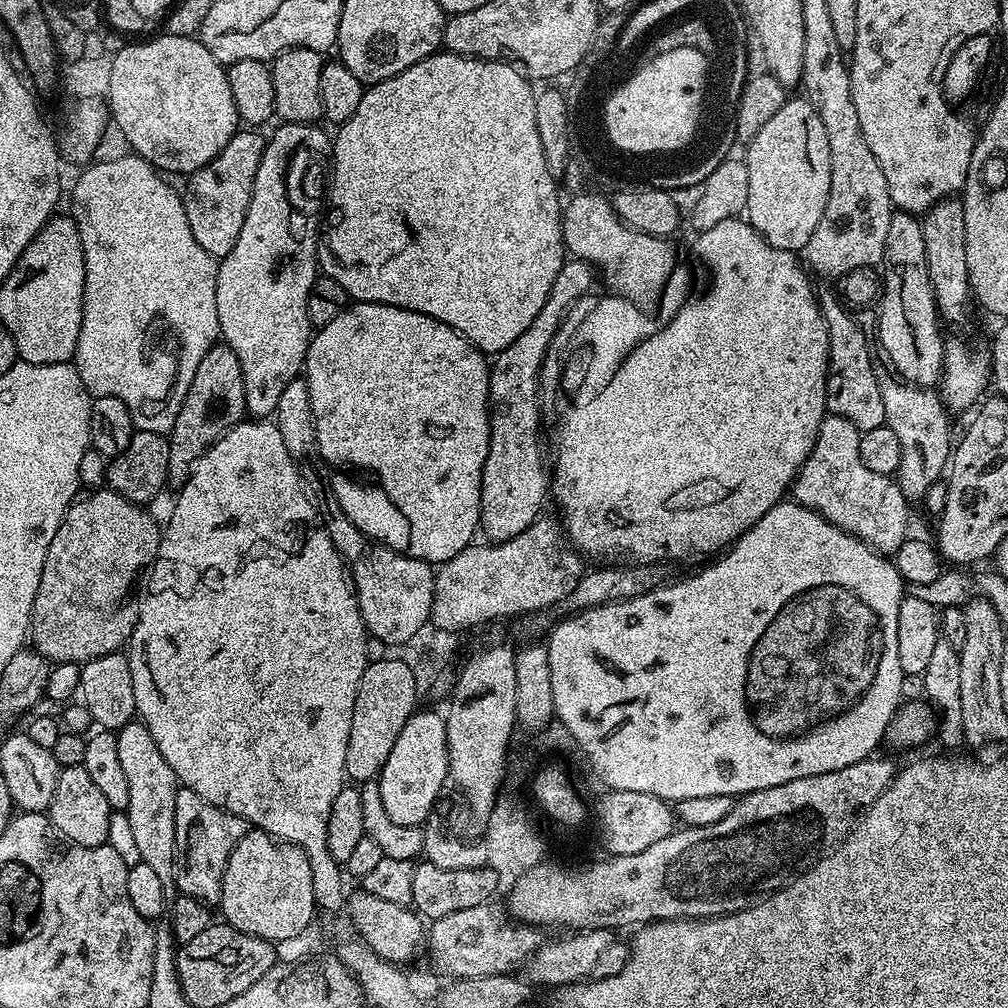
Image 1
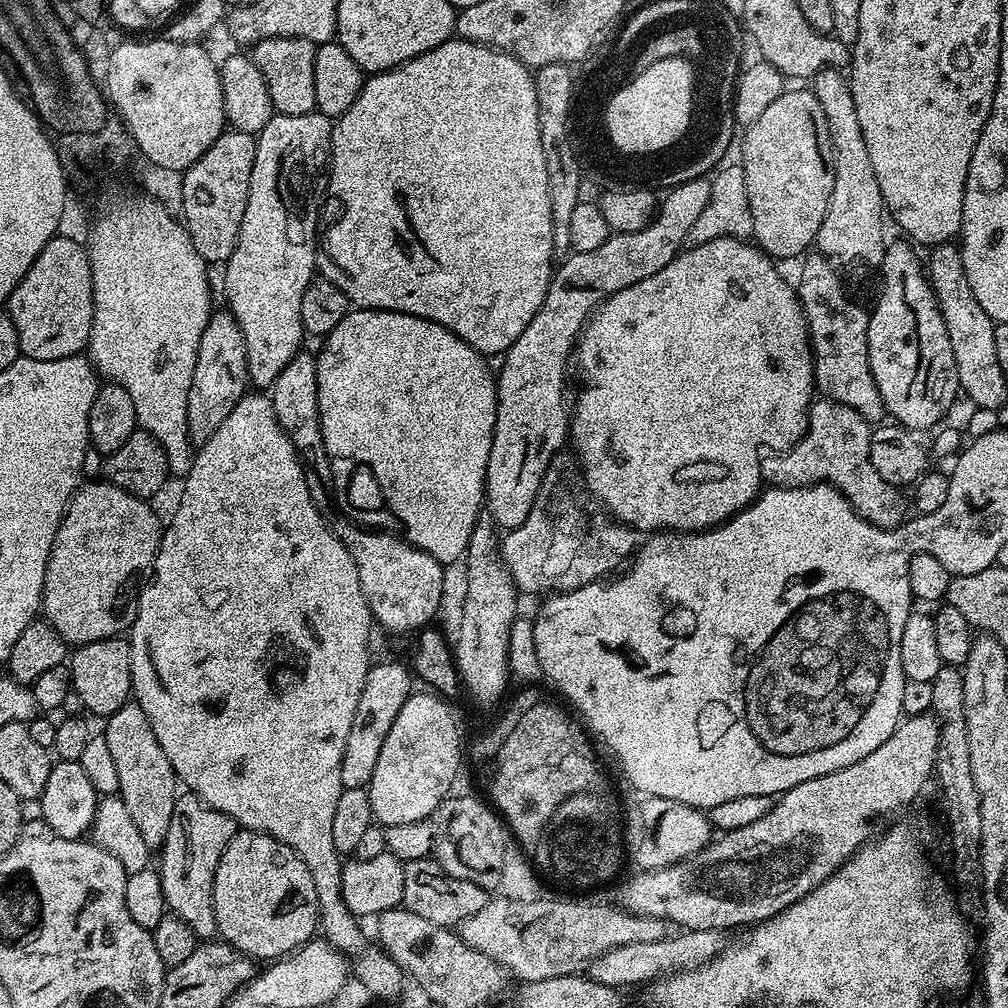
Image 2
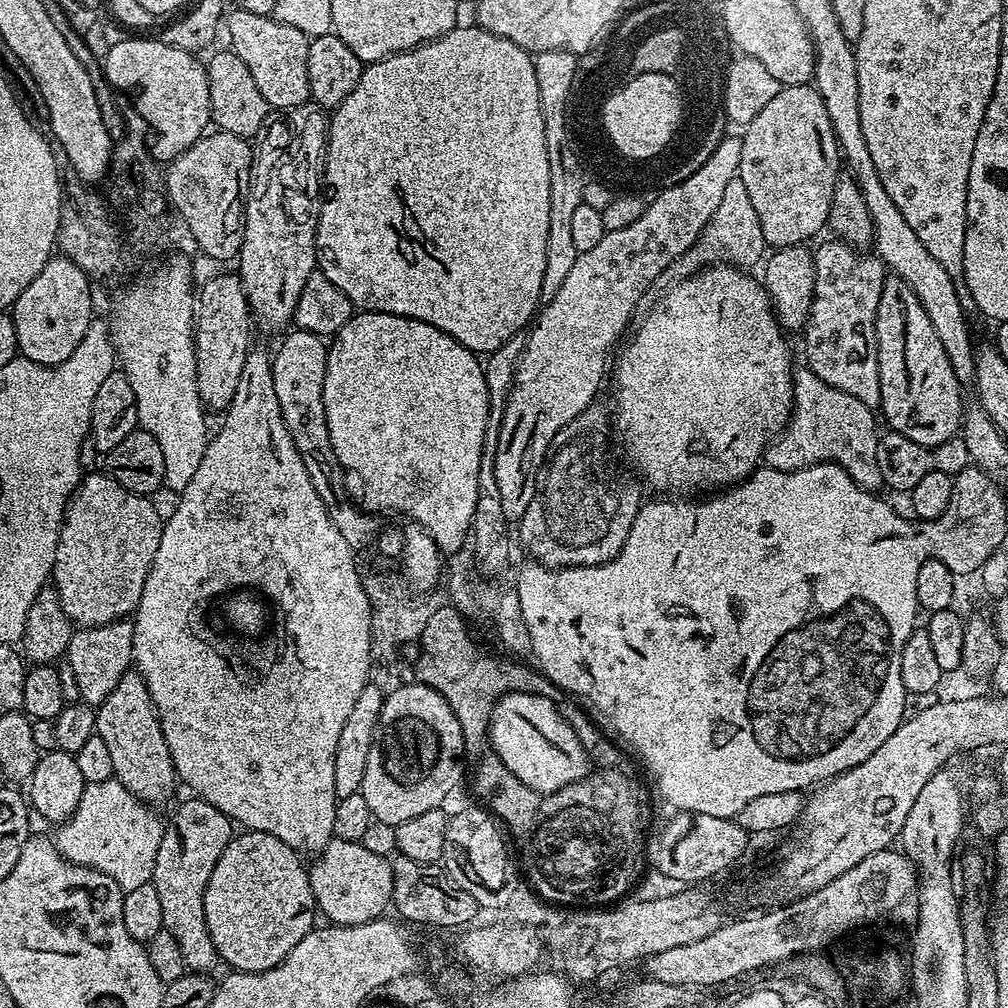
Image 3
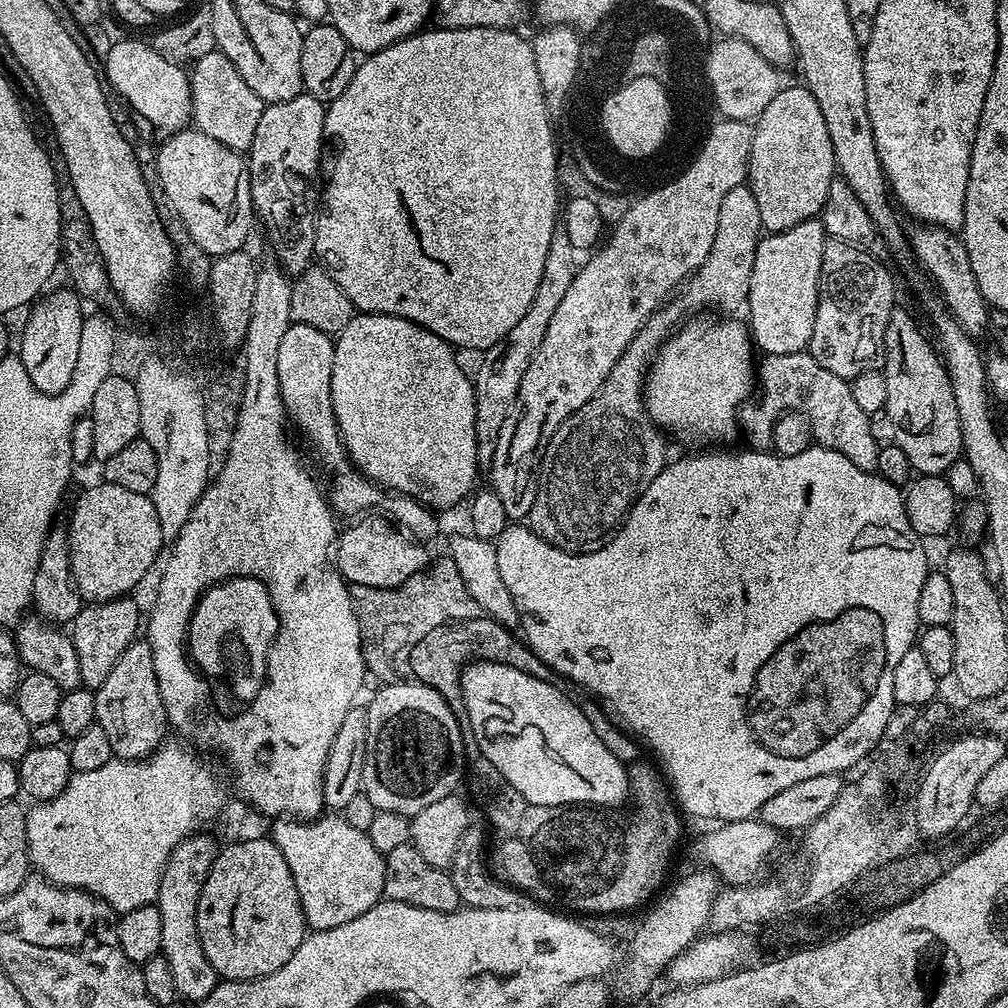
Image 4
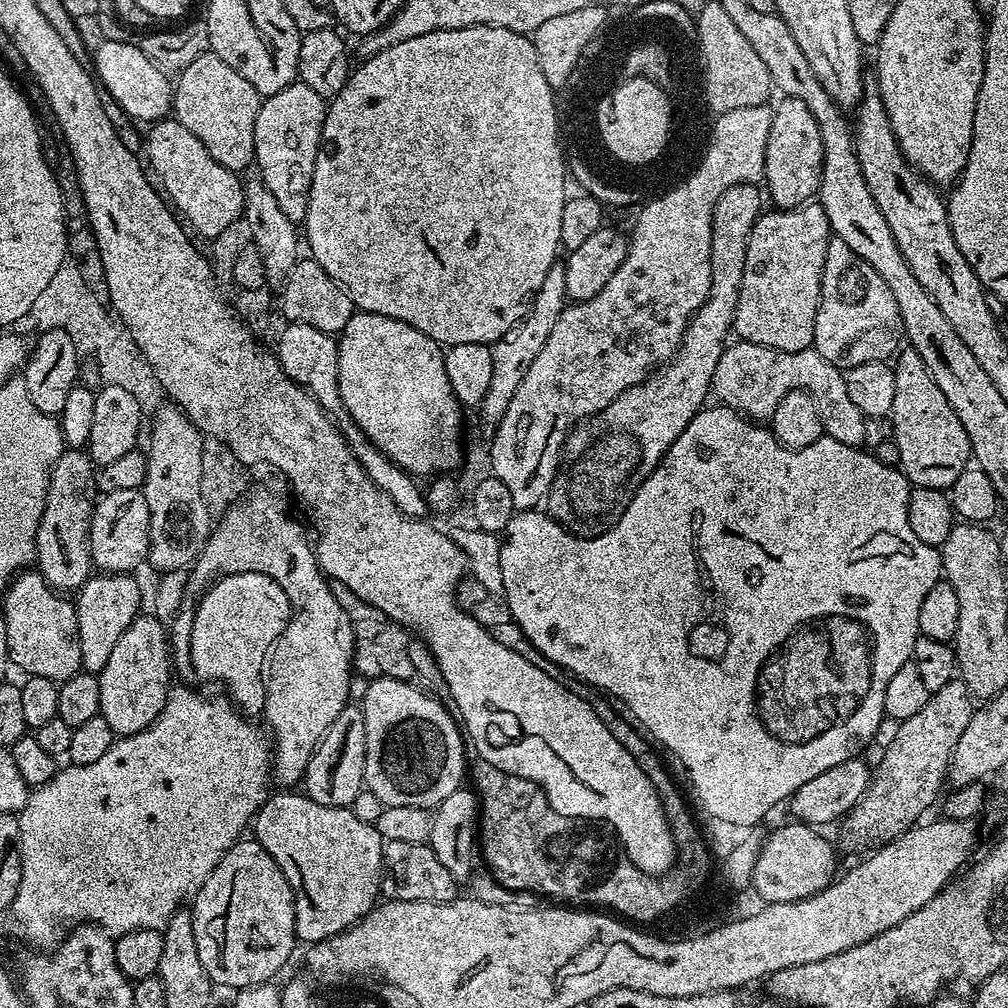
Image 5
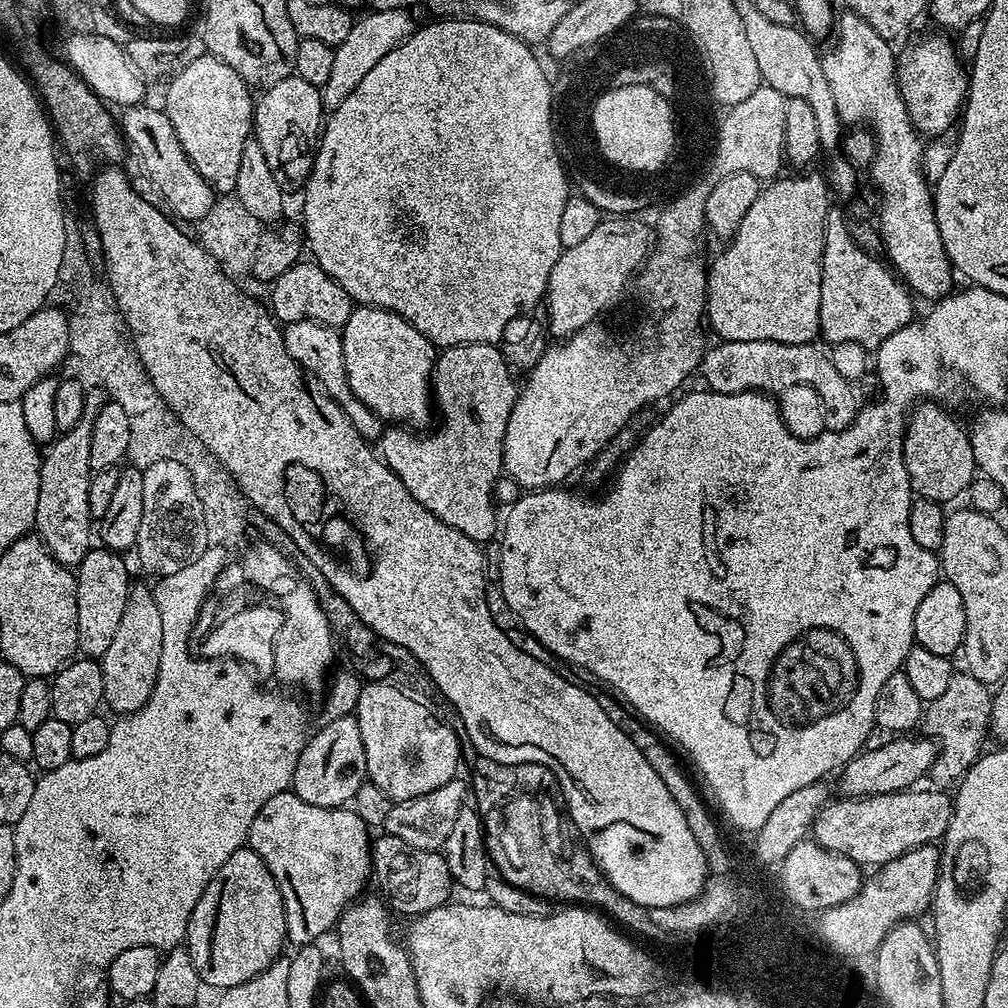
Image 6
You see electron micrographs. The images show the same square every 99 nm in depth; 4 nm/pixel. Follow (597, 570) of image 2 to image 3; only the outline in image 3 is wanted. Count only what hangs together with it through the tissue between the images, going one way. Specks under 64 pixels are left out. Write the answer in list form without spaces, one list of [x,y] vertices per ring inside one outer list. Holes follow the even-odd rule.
[[[593,402],[586,410],[582,410],[582,414],[578,414],[578,418],[566,422],[566,426],[554,434],[538,470],[534,498],[530,498],[526,514],[518,521],[520,540],[535,563],[548,568],[598,566],[610,562],[622,550],[642,503],[641,485],[635,479],[632,481],[619,476],[608,465],[608,432],[610,436],[609,409],[607,412],[600,402]]]

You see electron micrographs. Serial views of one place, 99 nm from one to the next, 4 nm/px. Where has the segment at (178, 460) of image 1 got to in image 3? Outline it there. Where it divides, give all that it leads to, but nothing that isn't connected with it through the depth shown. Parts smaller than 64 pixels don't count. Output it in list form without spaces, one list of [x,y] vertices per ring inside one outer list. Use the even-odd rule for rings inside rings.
[[[239,275],[212,276],[201,288],[199,285],[198,307],[194,312],[196,381],[200,401],[205,409],[227,409],[234,398],[234,390],[238,390],[238,378],[242,378],[242,365],[253,343],[252,328],[252,308]]]

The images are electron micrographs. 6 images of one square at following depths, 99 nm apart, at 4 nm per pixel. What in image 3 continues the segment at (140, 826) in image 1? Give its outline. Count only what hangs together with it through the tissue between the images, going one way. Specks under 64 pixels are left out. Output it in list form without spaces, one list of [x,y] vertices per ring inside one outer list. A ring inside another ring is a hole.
[[[129,670],[122,674],[110,698],[98,705],[96,735],[106,742],[114,765],[115,780],[122,782],[122,786],[145,802],[155,802],[157,805],[167,802],[172,787],[178,784],[176,767],[170,758],[170,746],[166,746],[166,738],[162,734],[156,703],[150,698],[150,690],[139,672]]]

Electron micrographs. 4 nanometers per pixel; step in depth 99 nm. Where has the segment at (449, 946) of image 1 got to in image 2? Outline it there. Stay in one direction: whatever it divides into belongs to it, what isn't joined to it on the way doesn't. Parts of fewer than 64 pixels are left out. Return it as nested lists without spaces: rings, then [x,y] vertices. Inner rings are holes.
[[[492,898],[478,914],[461,922],[458,935],[475,952],[486,954],[486,958],[500,964],[509,977],[517,976],[517,981],[538,982],[555,976],[575,976],[612,948],[664,939],[665,921],[635,916],[612,904],[553,898],[534,902]]]

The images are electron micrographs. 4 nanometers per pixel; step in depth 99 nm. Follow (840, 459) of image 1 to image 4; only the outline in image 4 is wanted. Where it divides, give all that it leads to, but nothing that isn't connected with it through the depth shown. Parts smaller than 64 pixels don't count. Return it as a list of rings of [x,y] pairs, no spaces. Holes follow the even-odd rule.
[[[807,350],[794,354],[765,355],[763,359],[758,364],[758,392],[764,397],[753,395],[741,404],[739,410],[738,424],[742,436],[756,447],[753,449],[771,449],[777,416],[783,416],[786,410],[795,410],[810,418],[812,438],[819,447],[838,450],[838,454],[858,466],[858,470],[875,473],[879,466],[881,445],[876,444],[872,424],[852,393],[853,385],[838,378],[838,374],[830,374],[826,366],[818,366]]]

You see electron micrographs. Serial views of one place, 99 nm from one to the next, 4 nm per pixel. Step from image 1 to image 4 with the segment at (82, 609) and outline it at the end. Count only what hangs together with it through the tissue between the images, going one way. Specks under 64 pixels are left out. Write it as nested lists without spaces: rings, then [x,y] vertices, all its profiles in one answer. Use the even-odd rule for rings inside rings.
[[[99,482],[81,494],[72,510],[72,522],[66,526],[70,546],[70,566],[76,589],[84,602],[101,604],[107,600],[119,600],[132,594],[144,580],[144,575],[156,564],[160,547],[166,544],[162,526],[158,526],[158,510],[151,495],[134,494],[123,486]]]

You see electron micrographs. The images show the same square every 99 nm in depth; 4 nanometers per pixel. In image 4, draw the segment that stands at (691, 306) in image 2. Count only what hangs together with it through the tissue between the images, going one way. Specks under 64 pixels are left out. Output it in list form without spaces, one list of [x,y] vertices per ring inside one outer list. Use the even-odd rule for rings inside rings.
[[[700,314],[681,323],[680,327],[660,345],[655,358],[648,366],[643,391],[644,406],[657,428],[672,428],[678,439],[709,440],[712,444],[720,444],[723,440],[732,440],[738,436],[738,413],[741,404],[753,395],[758,364],[755,359],[752,361],[754,344],[741,321],[741,325],[736,320],[724,320],[719,324],[714,317],[708,315],[712,314]],[[696,400],[700,400],[700,408],[704,408],[704,412],[700,412],[704,420],[696,420],[696,408],[692,408]]]

